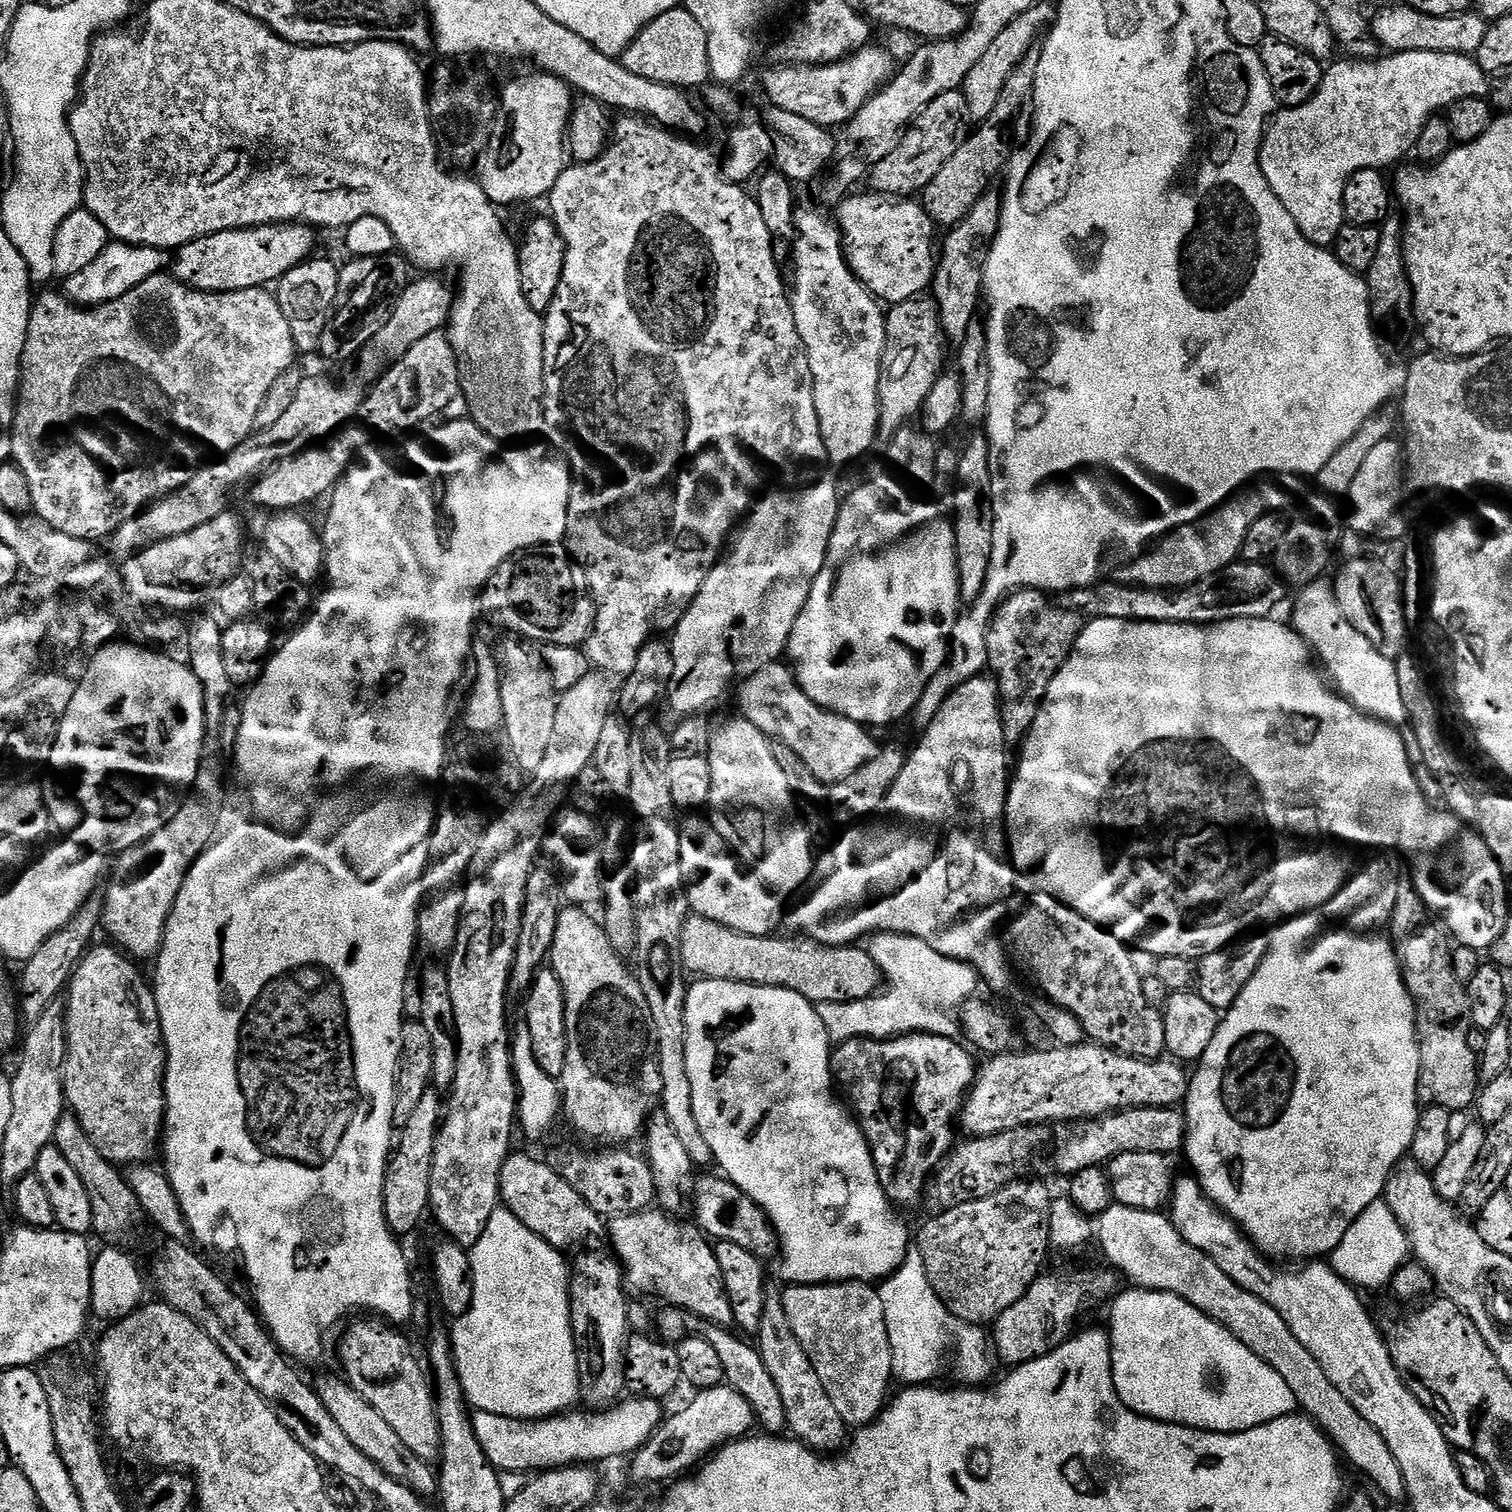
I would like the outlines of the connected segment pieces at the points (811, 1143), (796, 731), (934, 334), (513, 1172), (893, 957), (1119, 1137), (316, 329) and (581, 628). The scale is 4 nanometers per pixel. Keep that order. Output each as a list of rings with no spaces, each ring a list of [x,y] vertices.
[[[697,979],[688,989],[688,997],[684,1006],[684,1029],[686,1030],[686,1074],[690,1078],[690,1090],[692,1091],[692,1105],[694,1106],[694,1118],[698,1118],[698,1130],[702,1130],[702,1138],[706,1138],[706,1142],[712,1151],[712,1159],[718,1165],[719,1171],[723,1173],[727,1179],[732,1180],[743,1190],[750,1198],[754,1198],[754,1202],[758,1202],[758,1206],[762,1206],[762,1210],[767,1214],[768,1221],[776,1227],[776,1237],[780,1239],[782,1249],[782,1257],[784,1256],[784,1276],[788,1279],[789,1285],[794,1284],[845,1284],[848,1280],[859,1280],[861,1282],[883,1282],[900,1269],[900,1263],[908,1256],[910,1251],[910,1232],[908,1236],[908,1228],[902,1221],[896,1217],[897,1209],[894,1207],[888,1195],[882,1190],[882,1186],[878,1182],[878,1170],[874,1166],[874,1158],[872,1152],[868,1149],[868,1140],[864,1137],[864,1131],[859,1123],[854,1119],[853,1113],[847,1107],[836,1101],[836,1096],[832,1093],[834,1089],[834,1077],[832,1075],[832,1054],[833,1045],[828,1045],[828,1028],[824,1025],[824,1020],[819,1016],[817,1005],[811,1004],[806,998],[802,998],[802,994],[794,994],[794,990],[782,990],[781,988],[771,988],[770,986],[754,986],[753,984],[743,984],[742,982],[730,982],[729,980],[705,980]]]
[[[773,662],[762,666],[762,670],[750,674],[735,692],[739,715],[758,726],[769,740],[790,746],[790,750],[794,750],[794,754],[798,754],[798,758],[802,758],[808,769],[826,785],[850,778],[854,770],[866,766],[866,762],[877,754],[878,743],[868,733],[871,731],[865,725],[818,706],[818,702],[804,693],[796,681],[795,671],[787,663]]]
[[[923,295],[901,304],[891,305],[884,317],[886,342],[880,363],[878,378],[878,406],[880,407],[881,441],[891,440],[903,424],[909,423],[912,415],[919,413],[924,399],[930,394],[934,382],[945,371],[944,348],[946,337],[940,325],[940,308],[936,301]]]
[[[509,1155],[502,1166],[500,1199],[503,1207],[510,1209],[522,1226],[534,1230],[534,1234],[538,1234],[538,1238],[542,1238],[552,1248],[561,1250],[591,1245],[588,1243],[595,1236],[603,1232],[605,1235],[605,1221],[587,1205],[585,1198],[570,1183],[560,1178],[543,1159],[516,1155]]]
[[[893,932],[873,935],[867,949],[880,967],[881,977],[896,987],[892,996],[901,1000],[904,1008],[857,1007],[856,1017],[840,1024],[841,1030],[848,1032],[844,1034],[855,1033],[852,1031],[857,1028],[860,1031],[857,1033],[875,1034],[880,1038],[902,1036],[910,1032],[933,1032],[936,1036],[955,1037],[961,1031],[957,1010],[977,995],[978,977],[971,964],[946,958],[946,954],[938,954],[934,946],[926,946],[926,942],[922,942],[920,938]]]
[[[1179,1107],[1174,1108],[1125,1108],[1123,1112],[1113,1112],[1101,1116],[1091,1122],[1081,1125],[1076,1133],[1061,1146],[1053,1158],[1052,1164],[1064,1175],[1070,1178],[1078,1170],[1087,1168],[1099,1168],[1107,1165],[1118,1154],[1130,1154],[1131,1152],[1157,1152],[1163,1156],[1176,1154],[1186,1144],[1186,1117]]]
[[[309,258],[294,266],[274,285],[274,295],[286,323],[290,325],[290,334],[294,338],[297,353],[319,353],[322,342],[322,330],[331,318],[340,295],[340,268],[332,260]]]
[[[563,543],[539,544],[536,548],[525,548],[516,552],[488,579],[488,585],[480,593],[479,611],[492,624],[505,628],[505,633],[515,634],[537,645],[557,644],[580,648],[592,633],[596,621],[596,603],[592,600],[592,591],[588,588],[588,579],[579,564],[572,558]]]

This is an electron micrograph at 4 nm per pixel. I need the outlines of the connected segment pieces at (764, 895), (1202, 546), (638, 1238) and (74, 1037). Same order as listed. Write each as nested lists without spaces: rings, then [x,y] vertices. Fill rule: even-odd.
[[[692,814],[688,821],[679,825],[680,857],[684,886],[688,890],[688,907],[710,922],[718,922],[735,932],[751,936],[771,936],[782,924],[781,897],[762,883],[738,859],[735,852],[718,834],[711,819]]]
[[[1260,478],[1240,489],[1236,495],[1225,500],[1201,520],[1187,524],[1174,532],[1168,533],[1151,550],[1129,559],[1128,565],[1118,576],[1119,583],[1136,584],[1139,588],[1185,588],[1210,574],[1218,574],[1226,566],[1241,559],[1242,542],[1258,518],[1267,512],[1287,509],[1288,488],[1279,484],[1276,478]],[[1153,551],[1153,552],[1152,552]]]
[[[647,1210],[615,1217],[610,1224],[610,1236],[611,1232],[615,1259],[622,1269],[625,1285],[633,1293],[657,1292],[664,1302],[685,1308],[709,1324],[733,1323],[734,1310],[730,1310],[716,1249],[695,1223],[679,1224],[663,1211]]]
[[[115,947],[96,948],[85,952],[76,971],[72,974],[72,980],[66,989],[66,1023],[68,1025],[68,1057],[64,1059],[64,1098],[71,1115],[82,1122],[82,1130],[90,1134],[90,1142],[98,1146],[102,1158],[106,1158],[111,1164],[117,1166],[135,1166],[147,1164],[152,1160],[151,1156],[157,1155],[162,1144],[164,1134],[164,1071],[168,1068],[168,1051],[164,1048],[164,1035],[160,1025],[160,1015],[156,1005],[156,993],[153,985],[144,981],[144,976],[139,972],[137,965],[123,951]]]

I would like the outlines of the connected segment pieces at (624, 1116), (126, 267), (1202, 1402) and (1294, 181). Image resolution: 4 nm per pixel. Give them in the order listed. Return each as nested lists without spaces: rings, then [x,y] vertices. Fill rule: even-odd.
[[[565,906],[560,909],[560,917],[558,918],[558,926],[554,934],[554,942],[550,953],[550,968],[556,973],[558,982],[562,982],[562,990],[564,991],[564,1001],[566,1002],[566,1038],[568,1045],[566,1046],[566,1066],[562,1070],[562,1074],[558,1077],[558,1083],[562,1093],[562,1112],[572,1123],[572,1128],[580,1136],[585,1136],[588,1140],[601,1140],[608,1146],[624,1146],[627,1140],[632,1140],[641,1135],[645,1131],[646,1125],[653,1112],[657,1111],[658,1105],[661,1103],[660,1095],[664,1089],[662,1082],[662,1074],[660,1073],[660,1059],[656,1053],[656,1031],[652,1029],[652,1019],[650,1018],[650,1006],[646,1006],[646,994],[642,994],[642,986],[636,979],[633,969],[628,968],[625,959],[616,953],[614,946],[610,946],[610,938],[606,934],[606,930],[592,917],[591,911],[585,910],[579,906]]]
[[[110,242],[102,250],[102,254],[98,254],[98,258],[90,262],[90,266],[78,270],[78,274],[67,277],[63,281],[62,292],[77,306],[95,306],[114,302],[114,298],[122,298],[122,294],[146,282],[146,278],[161,275],[169,264],[169,253],[163,248],[142,248],[138,244]]]
[[[1135,1286],[1127,1290],[1121,1291],[1110,1304],[1110,1339],[1114,1357],[1112,1377],[1127,1408],[1167,1424],[1181,1424],[1203,1432],[1245,1432],[1297,1411],[1294,1390],[1286,1386],[1282,1374],[1262,1363],[1252,1349],[1242,1346],[1242,1342],[1238,1342],[1224,1324],[1214,1322],[1214,1318],[1202,1314],[1198,1306],[1190,1306],[1190,1302],[1186,1302],[1186,1298],[1178,1298],[1178,1294],[1152,1292]],[[1215,1375],[1222,1378],[1218,1394],[1212,1394],[1212,1377]]]
[[[1394,52],[1384,54],[1381,60],[1343,59],[1327,65],[1318,90],[1306,102],[1293,108],[1281,107],[1273,115],[1268,121],[1262,145],[1266,182],[1270,182],[1282,206],[1290,210],[1290,218],[1298,222],[1298,230],[1302,230],[1305,238],[1320,248],[1335,245],[1338,230],[1342,230],[1346,223],[1342,194],[1346,190],[1346,182],[1350,182],[1358,170],[1388,170],[1391,164],[1399,165],[1405,159],[1403,156],[1415,149],[1430,117],[1447,110],[1451,104],[1458,102],[1458,98],[1487,97],[1490,92],[1489,73],[1484,72],[1471,56]]]

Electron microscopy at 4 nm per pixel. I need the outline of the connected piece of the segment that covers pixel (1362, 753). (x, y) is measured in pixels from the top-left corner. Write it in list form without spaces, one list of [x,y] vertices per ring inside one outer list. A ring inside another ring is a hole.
[[[1102,618],[1101,620],[1089,619],[1084,629],[1080,631],[1080,637],[1076,639],[1076,646],[1072,649],[1066,663],[1058,670],[1058,674],[1050,682],[1050,690],[1044,699],[1044,705],[1038,710],[1038,718],[1034,718],[1034,726],[1028,731],[1028,737],[1024,743],[1019,745],[1020,765],[1015,765],[1014,775],[1011,777],[1008,786],[1008,810],[1006,813],[1006,835],[1010,849],[1010,859],[1017,873],[1033,872],[1036,875],[1036,888],[1042,892],[1050,892],[1057,900],[1068,904],[1078,914],[1090,918],[1095,924],[1108,929],[1129,946],[1135,946],[1139,951],[1149,952],[1156,957],[1181,956],[1199,961],[1201,956],[1214,954],[1219,948],[1226,948],[1237,938],[1243,937],[1255,924],[1268,924],[1271,920],[1283,922],[1293,916],[1301,914],[1312,914],[1323,904],[1331,905],[1336,899],[1338,890],[1343,887],[1346,877],[1353,871],[1352,848],[1378,848],[1374,850],[1392,850],[1388,848],[1401,848],[1406,855],[1412,859],[1412,872],[1416,875],[1414,887],[1424,899],[1424,904],[1435,913],[1442,921],[1445,929],[1450,933],[1451,939],[1468,948],[1491,949],[1496,939],[1502,934],[1506,922],[1510,918],[1508,912],[1508,884],[1504,881],[1505,869],[1500,867],[1499,862],[1494,858],[1490,846],[1486,846],[1484,837],[1479,831],[1473,830],[1457,816],[1453,816],[1447,810],[1439,812],[1436,808],[1428,805],[1426,797],[1420,793],[1420,784],[1416,781],[1414,762],[1408,757],[1408,751],[1404,745],[1404,736],[1401,735],[1393,725],[1385,724],[1382,720],[1376,720],[1365,712],[1359,712],[1345,696],[1333,690],[1326,683],[1325,677],[1318,671],[1314,663],[1313,653],[1302,637],[1296,633],[1296,629],[1287,623],[1279,624],[1276,618],[1238,618],[1227,620],[1221,624],[1140,624],[1136,620],[1115,620],[1114,618]],[[1171,740],[1208,740],[1208,744],[1168,744]]]

